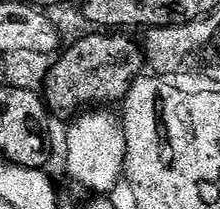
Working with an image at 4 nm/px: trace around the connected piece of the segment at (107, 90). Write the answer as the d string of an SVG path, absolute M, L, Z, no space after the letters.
M93 34L75 39L70 44L71 48L49 65L44 76L47 109L73 113L83 106L102 106L105 100L118 102L125 97L139 71L140 48L128 37L118 35L122 34Z

